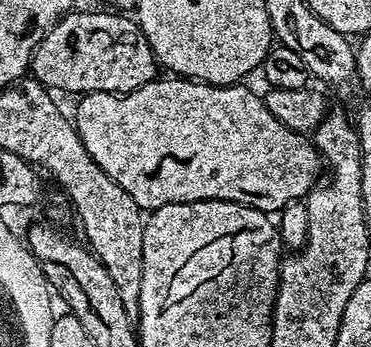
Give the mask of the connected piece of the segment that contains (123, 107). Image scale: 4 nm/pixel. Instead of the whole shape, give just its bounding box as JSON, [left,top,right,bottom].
[75,79,323,215]

